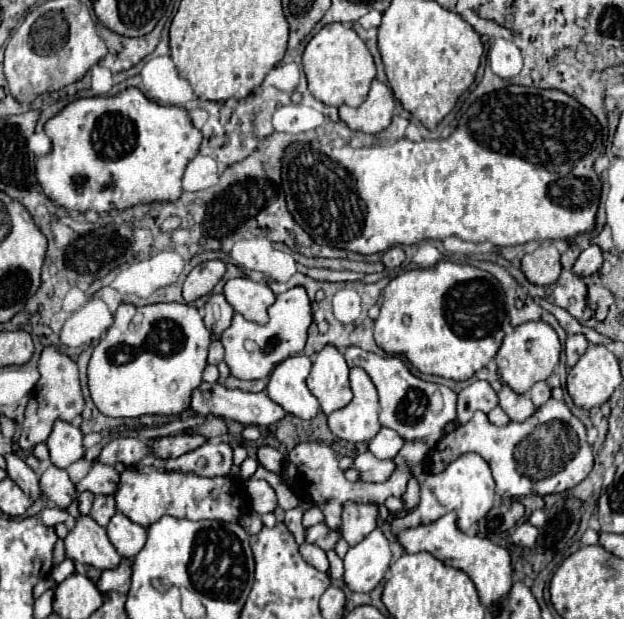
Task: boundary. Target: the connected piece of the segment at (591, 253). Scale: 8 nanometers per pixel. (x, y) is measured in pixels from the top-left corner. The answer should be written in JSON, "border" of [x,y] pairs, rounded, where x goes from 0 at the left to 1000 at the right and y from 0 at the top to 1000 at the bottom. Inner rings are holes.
{"border":[[[946,394],[939,404],[929,407],[929,414],[926,414],[926,420],[923,420],[923,426],[920,426],[917,436],[920,436],[926,446],[946,446],[946,443],[952,443],[962,430],[965,430],[965,404],[962,404],[962,397]]]}

